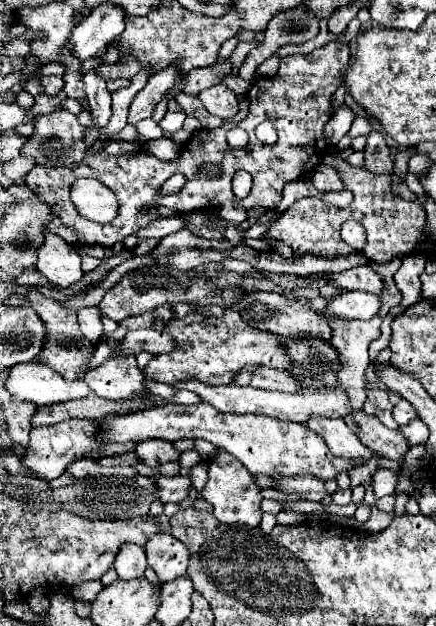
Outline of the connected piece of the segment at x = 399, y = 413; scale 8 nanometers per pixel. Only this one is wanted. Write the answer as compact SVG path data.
M401 400L399 404L393 406L393 418L399 426L405 426L409 424L413 418L417 418L417 412L413 412L413 406L411 404L405 404L405 400Z

